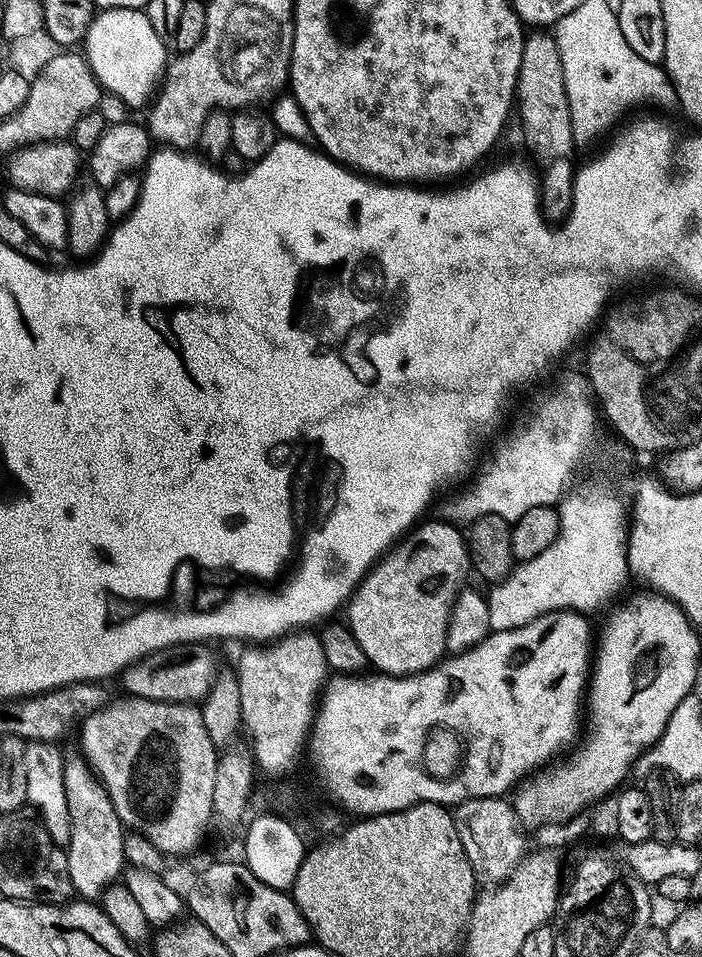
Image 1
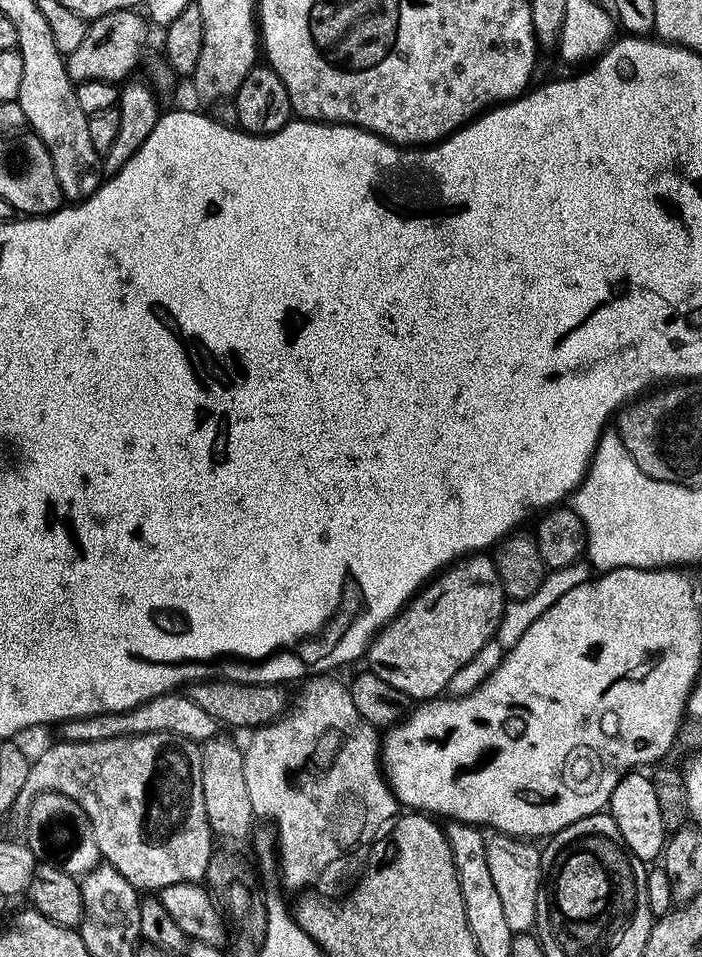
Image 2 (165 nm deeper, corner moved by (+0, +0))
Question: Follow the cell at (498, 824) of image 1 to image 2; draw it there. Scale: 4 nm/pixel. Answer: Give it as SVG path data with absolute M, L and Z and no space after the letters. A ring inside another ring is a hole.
M492 834L487 837L486 862L490 865L490 878L494 878L494 887L498 889L498 899L502 901L502 910L506 914L506 922L513 934L532 932L536 927L536 911L538 910L538 894L542 883L542 864L540 868L540 852L535 843L524 838Z

